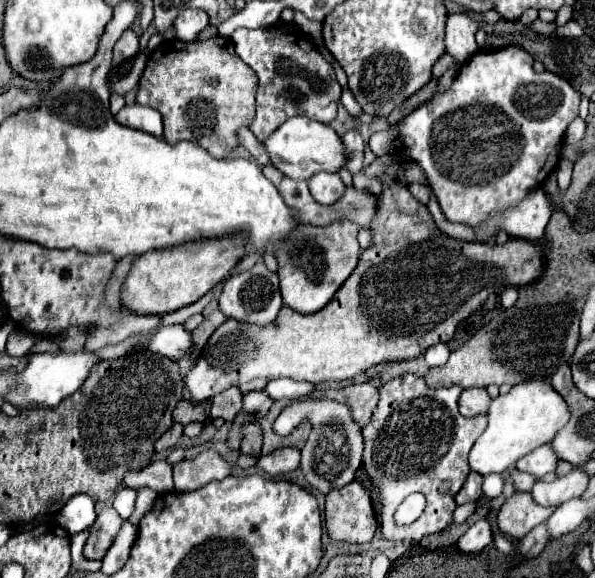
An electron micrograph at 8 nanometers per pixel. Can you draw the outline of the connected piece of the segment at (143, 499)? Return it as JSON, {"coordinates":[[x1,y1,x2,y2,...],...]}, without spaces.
{"coordinates":[[144,487,144,489,140,489,140,491,138,491,138,499,136,499,136,511,134,511,134,513,132,513,132,517,130,517,132,525,136,525,136,527,138,527,140,517,152,509,156,495,158,495,158,493,156,493,154,489,148,489,148,487]]}

